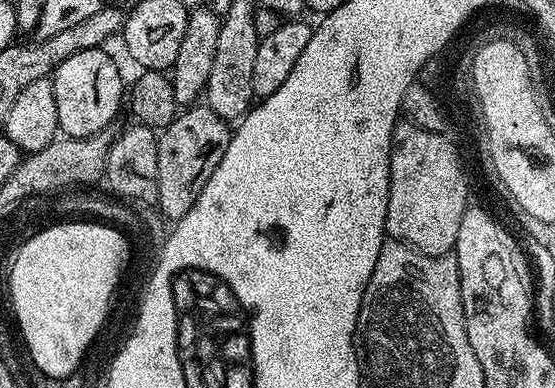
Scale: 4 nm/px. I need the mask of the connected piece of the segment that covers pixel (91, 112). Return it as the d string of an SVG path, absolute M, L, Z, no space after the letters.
M100 47L89 51L77 51L77 55L69 55L65 63L61 63L51 77L53 95L57 99L57 123L59 133L68 137L89 137L110 126L118 115L119 108L125 105L125 86L117 75L116 65L109 55Z

